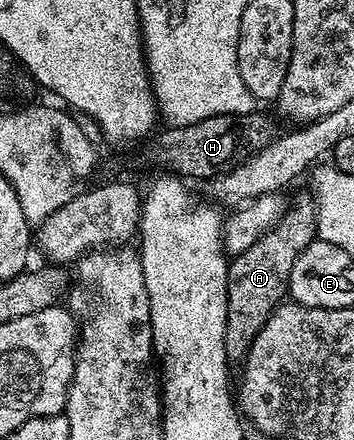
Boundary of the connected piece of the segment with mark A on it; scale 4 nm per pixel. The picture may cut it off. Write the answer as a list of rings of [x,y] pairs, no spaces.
[[[309,193],[302,194],[298,199],[293,199],[292,204],[287,205],[286,212],[282,219],[268,231],[252,248],[248,248],[242,254],[233,255],[229,263],[228,272],[228,316],[226,317],[226,331],[224,332],[224,348],[226,349],[227,359],[231,363],[238,364],[245,359],[248,348],[260,332],[260,328],[266,322],[270,313],[279,306],[287,297],[290,289],[290,277],[292,276],[292,264],[296,264],[296,256],[308,248],[308,244],[315,241],[317,235],[317,209],[315,199]]]

